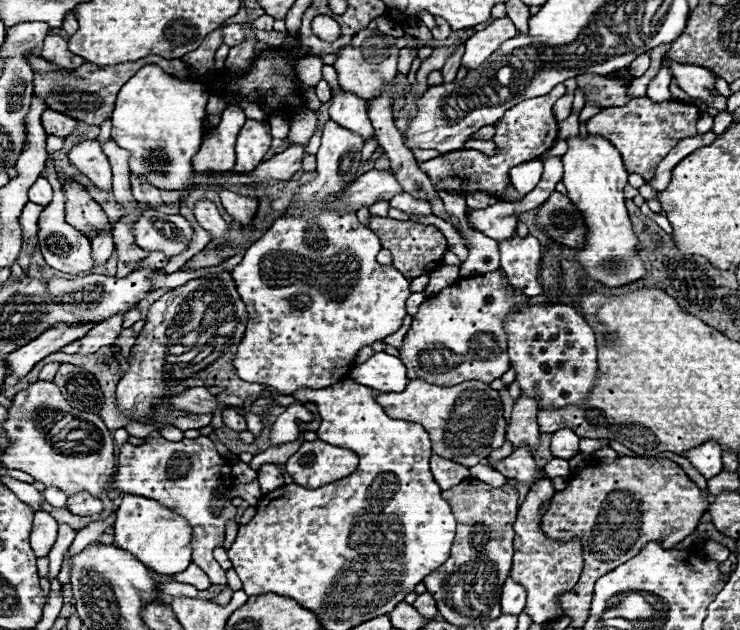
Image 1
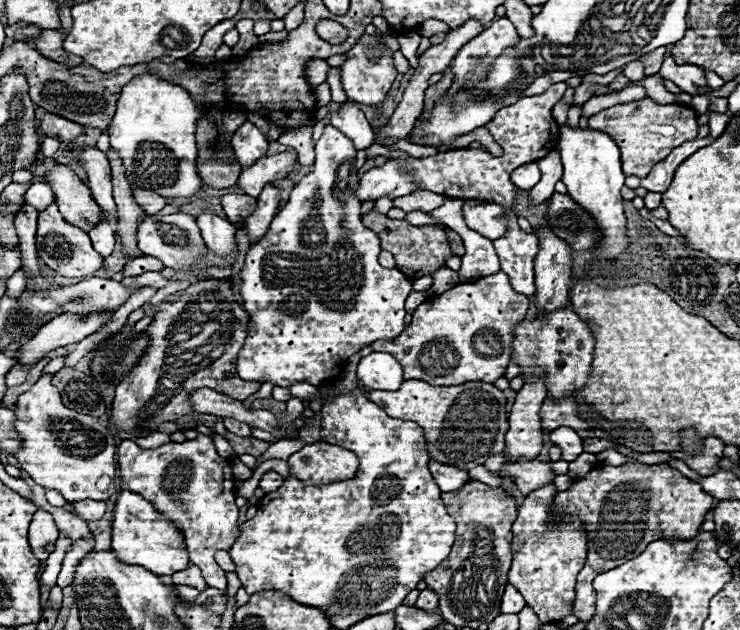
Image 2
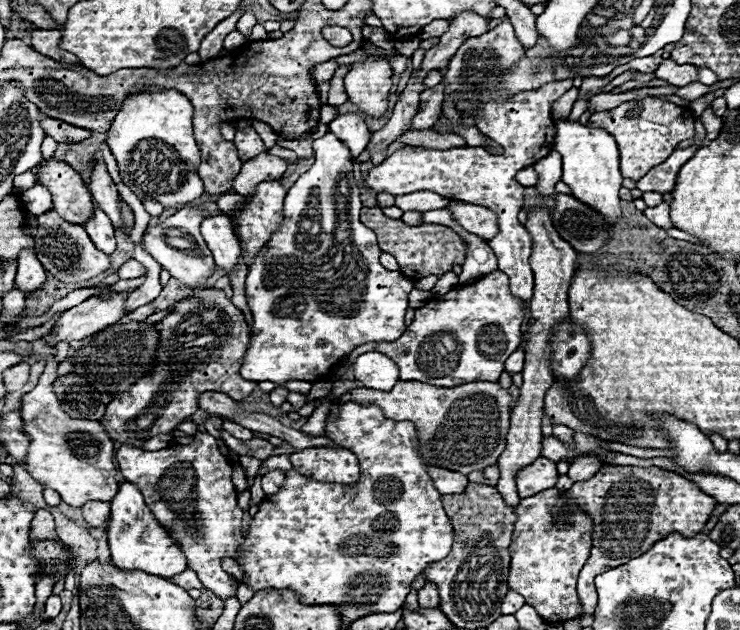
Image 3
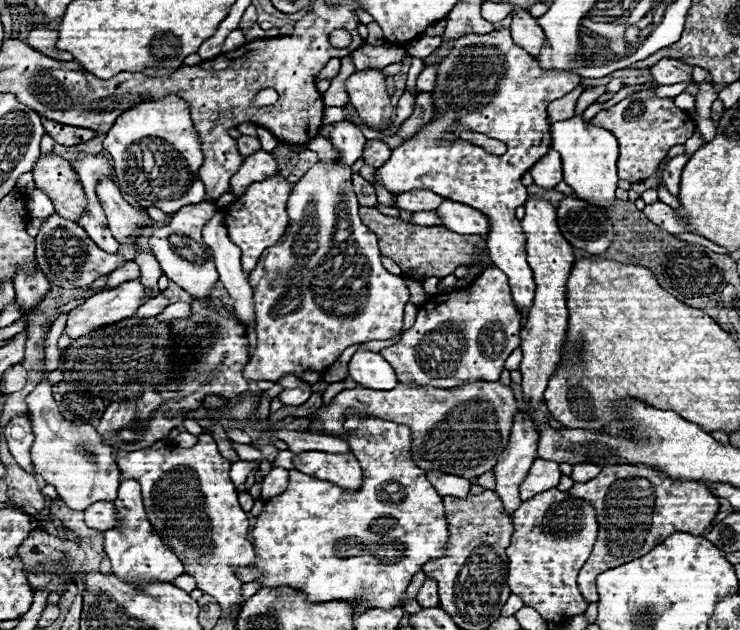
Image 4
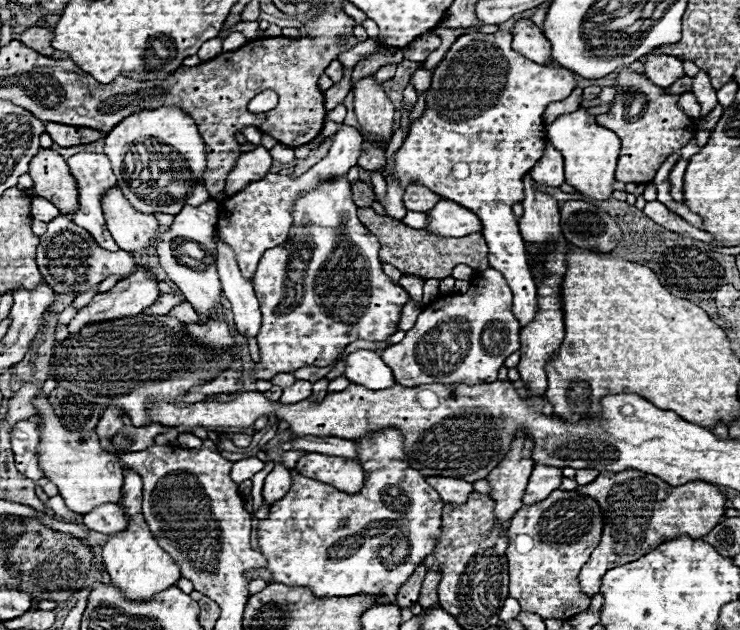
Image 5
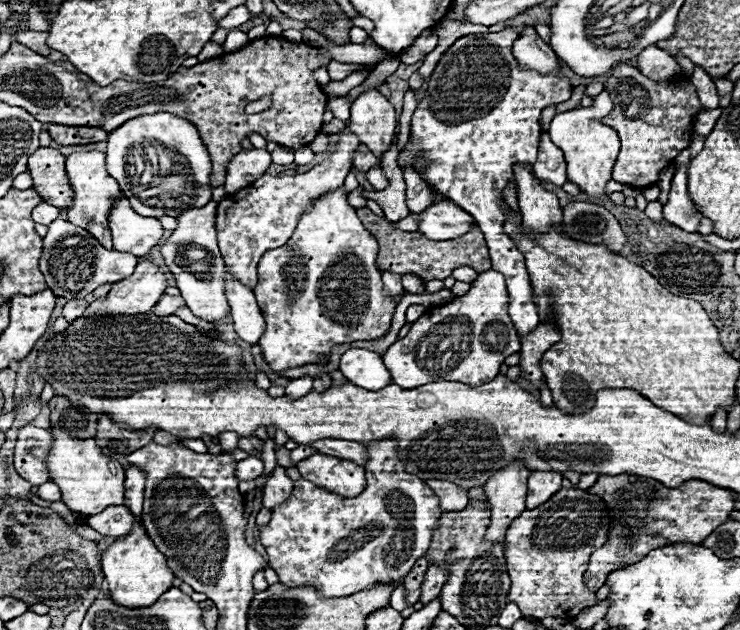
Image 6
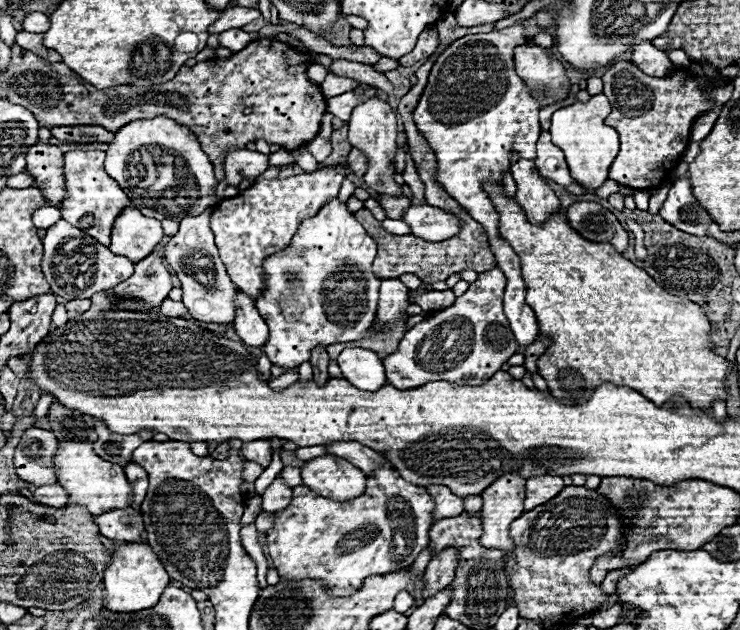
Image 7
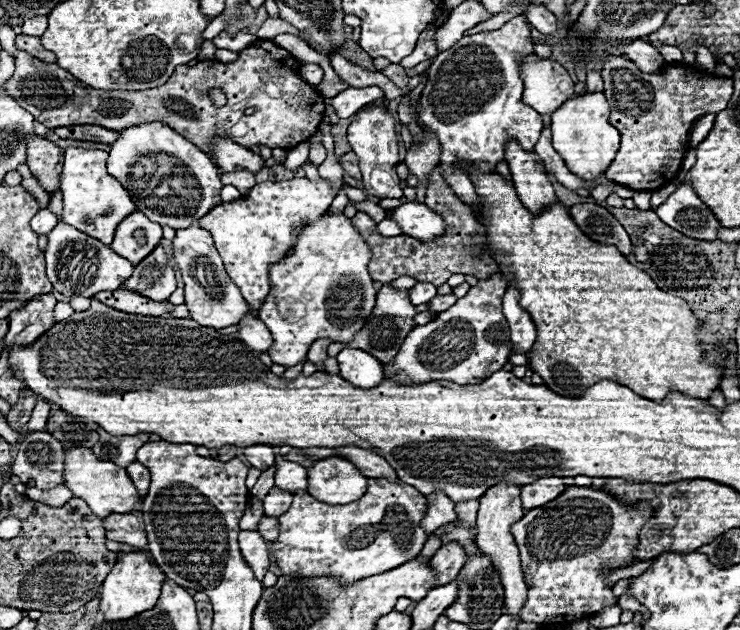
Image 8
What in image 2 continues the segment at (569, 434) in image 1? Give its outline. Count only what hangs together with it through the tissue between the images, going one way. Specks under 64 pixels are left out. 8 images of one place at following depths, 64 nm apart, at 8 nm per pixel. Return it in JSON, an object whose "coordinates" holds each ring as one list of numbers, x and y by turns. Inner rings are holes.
{"coordinates":[[560,426,556,430,550,432,550,440,560,446,562,450,562,458,566,462,572,462,580,452,582,452,582,438,572,430,572,428,566,428,566,426]]}

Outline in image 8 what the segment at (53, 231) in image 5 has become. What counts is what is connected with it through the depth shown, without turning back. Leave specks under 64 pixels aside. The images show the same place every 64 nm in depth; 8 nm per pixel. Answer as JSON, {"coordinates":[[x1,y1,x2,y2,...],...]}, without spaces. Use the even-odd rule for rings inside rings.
{"coordinates":[[60,222,48,234,48,248,44,254,46,254,46,274,54,290,62,294,80,294,84,298,90,298,92,294,102,290,120,288,124,280,132,276,132,270,134,270,134,266,122,256,116,256,116,252,112,252,110,246,100,244,98,240,86,236,84,232,64,222]]}

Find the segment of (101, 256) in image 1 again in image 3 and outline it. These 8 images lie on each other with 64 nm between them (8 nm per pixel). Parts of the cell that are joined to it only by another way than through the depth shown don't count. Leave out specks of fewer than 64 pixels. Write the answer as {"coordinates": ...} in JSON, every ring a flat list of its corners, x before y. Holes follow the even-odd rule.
{"coordinates":[[96,206,92,218,88,218,88,222,84,224,88,236,92,238,92,242,96,244,98,250,112,254,116,250,116,236,114,236,114,228,108,220,108,216]]}

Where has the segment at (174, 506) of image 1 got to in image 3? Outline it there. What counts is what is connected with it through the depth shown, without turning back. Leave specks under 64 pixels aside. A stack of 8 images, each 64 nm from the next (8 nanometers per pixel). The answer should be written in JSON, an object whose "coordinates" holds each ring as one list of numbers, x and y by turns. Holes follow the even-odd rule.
{"coordinates":[[198,432,188,446,174,444,174,448,156,452,122,444,116,452,116,462,124,480,140,488,154,518,170,532,176,546,184,552,188,568,198,574,202,586,220,600,236,596,238,582,222,570,222,558,236,560,242,552,244,512,236,504,236,488,230,480,232,464,220,454,216,438,207,432]]}

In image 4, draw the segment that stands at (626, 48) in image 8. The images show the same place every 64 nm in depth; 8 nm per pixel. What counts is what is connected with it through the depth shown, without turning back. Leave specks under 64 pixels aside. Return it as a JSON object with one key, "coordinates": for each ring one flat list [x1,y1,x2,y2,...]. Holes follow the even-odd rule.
{"coordinates":[[662,58,654,66,650,66,652,80,656,84,660,84,660,86,668,86,668,84,678,84,678,82,684,82,684,80,692,80,690,72,692,72,692,66,680,64,680,60,672,60,672,58]]}

